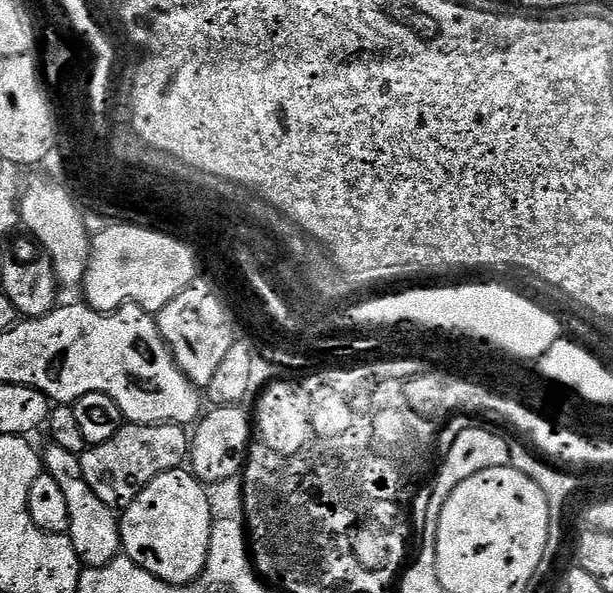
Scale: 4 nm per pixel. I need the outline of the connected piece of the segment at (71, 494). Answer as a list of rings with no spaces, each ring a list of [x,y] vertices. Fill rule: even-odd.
[[[49,443],[43,449],[43,469],[59,483],[63,490],[63,496],[67,499],[67,511],[71,514],[71,523],[67,536],[75,547],[75,555],[79,555],[82,566],[103,567],[111,563],[122,552],[121,547],[121,523],[118,514],[83,479],[83,467],[81,458],[71,451],[63,451],[63,447]]]

